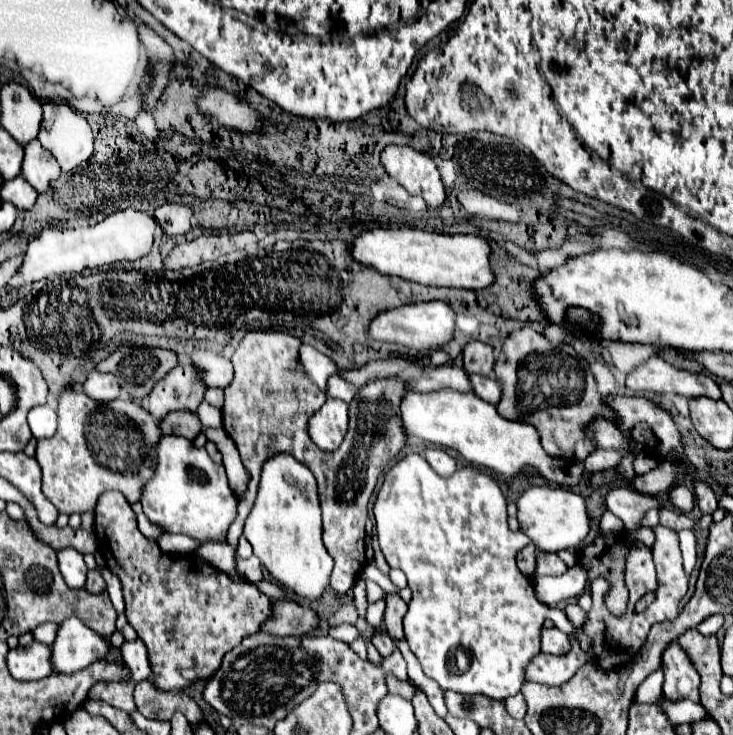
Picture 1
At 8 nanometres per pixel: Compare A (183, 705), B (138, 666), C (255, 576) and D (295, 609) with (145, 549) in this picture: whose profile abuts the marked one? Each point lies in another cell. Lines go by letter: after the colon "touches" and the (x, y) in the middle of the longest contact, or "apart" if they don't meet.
A: touches (162, 689)
B: touches (147, 654)
C: touches (248, 581)
D: touches (269, 616)

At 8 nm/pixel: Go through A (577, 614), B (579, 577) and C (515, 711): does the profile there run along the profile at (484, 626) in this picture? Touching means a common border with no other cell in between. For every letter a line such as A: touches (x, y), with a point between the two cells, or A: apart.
A: touches (568, 619)
B: touches (538, 597)
C: touches (511, 696)

